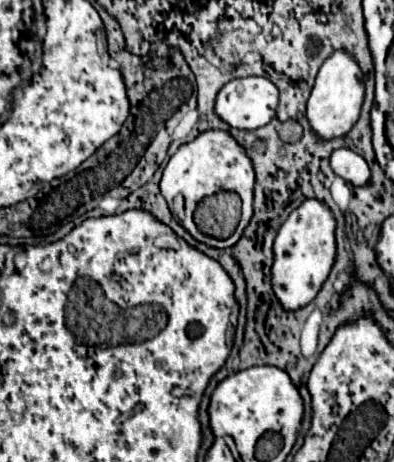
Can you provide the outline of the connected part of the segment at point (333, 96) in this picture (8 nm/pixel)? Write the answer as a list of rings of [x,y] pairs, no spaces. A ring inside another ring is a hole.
[[[336,50],[332,56],[324,60],[324,64],[318,70],[316,84],[312,88],[306,106],[308,122],[322,140],[346,136],[360,116],[362,100],[364,100],[364,74],[356,58],[346,50]]]

